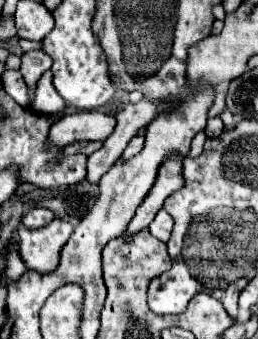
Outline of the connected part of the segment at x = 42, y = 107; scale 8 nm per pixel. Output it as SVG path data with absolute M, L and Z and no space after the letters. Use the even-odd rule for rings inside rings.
M45 71L41 75L41 79L37 81L37 97L33 101L33 109L37 109L37 113L61 113L67 107L67 103L59 97L57 89L53 87L53 73Z

